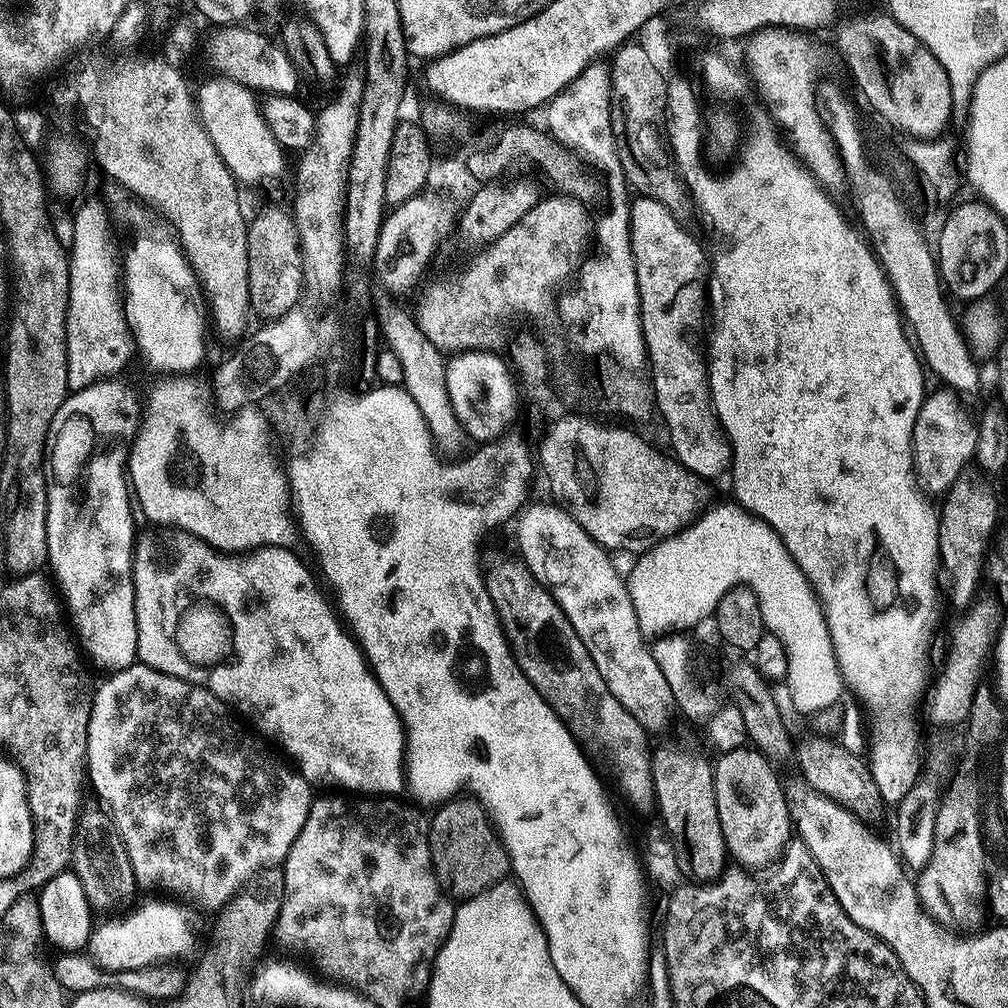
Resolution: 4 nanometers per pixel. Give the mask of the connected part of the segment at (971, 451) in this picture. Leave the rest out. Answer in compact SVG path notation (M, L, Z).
M955 390L929 391L918 410L912 435L912 462L917 477L929 493L947 493L960 473L973 463L978 452L977 417L968 413L961 393Z

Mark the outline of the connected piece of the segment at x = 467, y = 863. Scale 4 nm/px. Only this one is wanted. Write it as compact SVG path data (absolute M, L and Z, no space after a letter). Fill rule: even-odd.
M453 798L431 813L428 830L428 845L432 851L432 866L440 889L453 901L473 900L478 894L488 891L509 875L508 852L493 828L487 812L475 798Z

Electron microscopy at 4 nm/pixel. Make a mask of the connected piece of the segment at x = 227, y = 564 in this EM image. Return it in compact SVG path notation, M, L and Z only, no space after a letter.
M148 527L152 528L144 528L141 532L139 529L132 545L132 581L134 582L134 598L136 599L139 663L149 664L150 667L162 674L182 678L186 682L205 688L208 692L213 692L218 699L235 709L245 721L252 720L251 727L261 737L269 736L269 738L264 738L269 741L277 740L293 756L291 759L300 775L313 785L325 784L328 787L325 789L328 790L347 790L352 794L367 794L377 798L395 797L397 795L396 788L403 789L406 784L404 722L400 719L400 714L394 710L390 698L386 698L386 690L382 690L382 686L377 682L360 645L345 629L345 633L340 629L331 608L318 592L307 566L295 556L295 551L283 548L262 548L250 552L229 554L218 552L209 544L203 544L197 536L189 536L181 528Z

